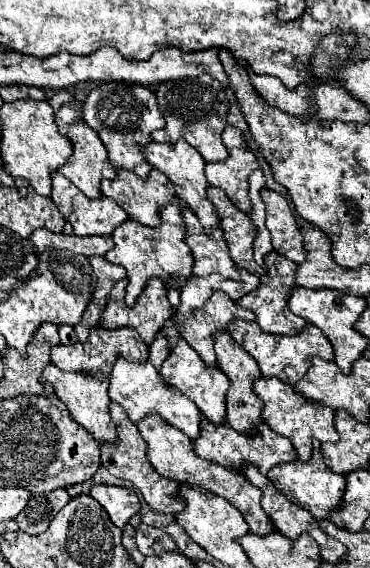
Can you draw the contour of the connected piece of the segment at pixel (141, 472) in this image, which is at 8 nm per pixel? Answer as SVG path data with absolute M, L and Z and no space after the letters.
M110 402L110 416L116 424L116 430L118 430L118 446L116 444L104 444L102 446L102 466L116 478L122 478L122 480L128 480L134 484L136 490L142 492L144 500L148 502L148 506L156 512L162 512L162 514L180 514L184 508L186 508L186 500L182 496L178 496L178 490L180 490L180 484L174 482L174 480L168 480L168 478L162 478L158 476L158 472L154 470L154 466L150 466L150 460L146 458L146 444L144 444L144 438L138 434L138 428L132 426L130 418L126 416L126 412Z

